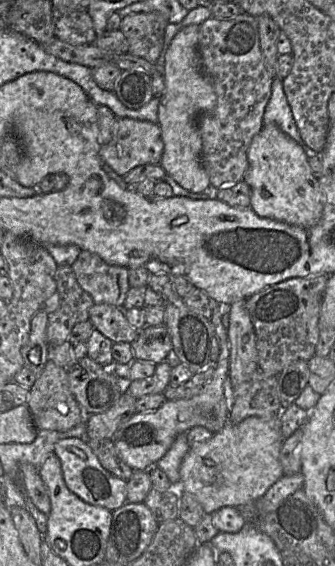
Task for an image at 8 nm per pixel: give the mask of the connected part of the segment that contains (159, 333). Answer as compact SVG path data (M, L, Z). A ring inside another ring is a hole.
M166 325L145 326L131 342L135 360L158 364L165 361L172 350L171 338Z

